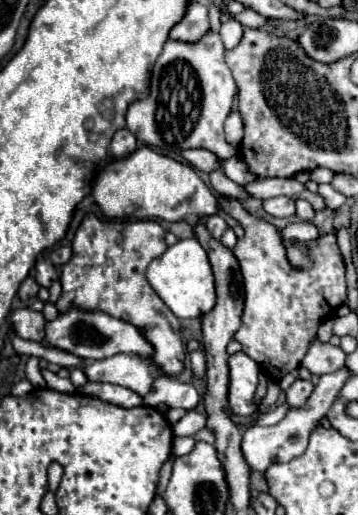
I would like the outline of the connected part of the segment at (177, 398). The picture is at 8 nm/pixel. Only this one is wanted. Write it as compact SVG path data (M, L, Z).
M166 376L155 379L155 389L143 401L149 407L157 407L159 403L167 403L169 407L181 407L185 411L193 411L199 405L199 393L190 383L183 383Z

